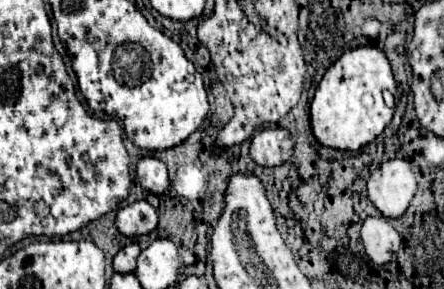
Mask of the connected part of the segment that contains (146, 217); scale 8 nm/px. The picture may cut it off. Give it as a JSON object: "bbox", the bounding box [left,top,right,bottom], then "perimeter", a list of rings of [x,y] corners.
{"bbox":[117,200,157,238],"perimeter":[[[145,200],[133,202],[117,212],[117,228],[123,236],[133,238],[149,234],[151,230],[155,230],[155,226],[157,226],[157,212]]]}

